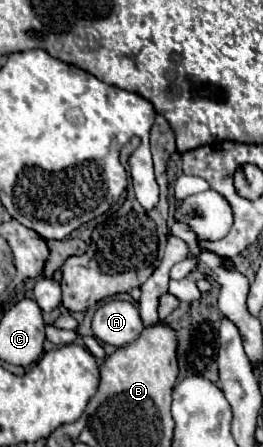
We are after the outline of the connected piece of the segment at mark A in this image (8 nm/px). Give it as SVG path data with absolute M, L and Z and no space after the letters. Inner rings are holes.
M113 299L105 301L95 311L91 329L97 341L113 347L125 347L141 335L143 323L137 305L133 305L131 301Z

